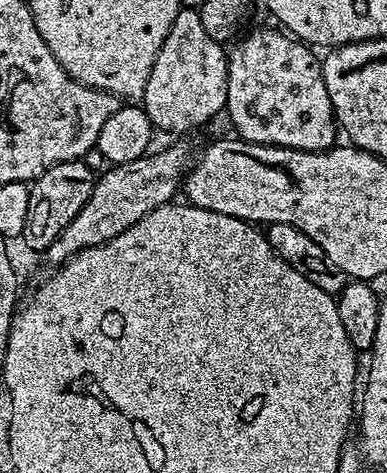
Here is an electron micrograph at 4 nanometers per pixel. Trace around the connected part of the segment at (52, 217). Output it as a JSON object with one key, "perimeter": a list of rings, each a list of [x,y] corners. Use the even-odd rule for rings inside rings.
{"perimeter":[[[82,160],[61,162],[48,168],[48,172],[44,172],[29,183],[28,221],[24,224],[21,245],[26,245],[30,250],[44,252],[54,243],[56,236],[60,236],[60,232],[64,232],[64,228],[72,224],[76,212],[80,212],[88,196],[92,196],[92,188],[96,181],[95,171],[90,171],[86,164]]]}

